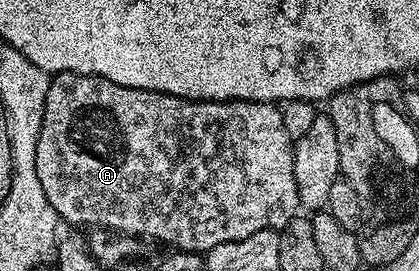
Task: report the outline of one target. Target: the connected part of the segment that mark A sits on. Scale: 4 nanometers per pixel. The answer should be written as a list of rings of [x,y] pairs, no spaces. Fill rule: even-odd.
[[[65,72],[52,77],[49,92],[45,96],[41,132],[37,136],[35,167],[37,177],[41,180],[41,189],[45,191],[45,200],[53,204],[55,213],[64,223],[72,222],[75,225],[72,227],[91,226],[90,228],[113,230],[116,234],[127,234],[136,240],[152,238],[155,242],[164,242],[164,247],[167,248],[206,252],[217,248],[217,244],[245,240],[245,236],[253,236],[253,232],[278,232],[297,217],[301,207],[297,196],[297,180],[293,172],[294,159],[293,139],[289,132],[285,132],[285,123],[281,121],[281,109],[276,103],[198,102],[165,92],[113,84],[113,80],[98,78],[92,74]]]

